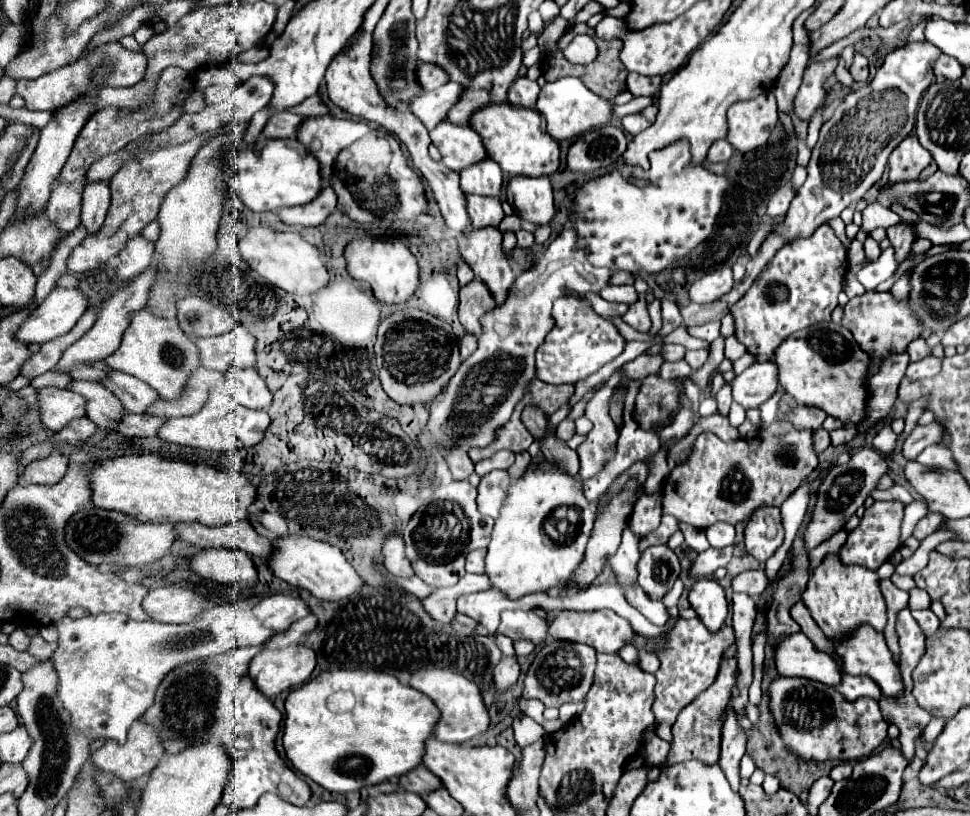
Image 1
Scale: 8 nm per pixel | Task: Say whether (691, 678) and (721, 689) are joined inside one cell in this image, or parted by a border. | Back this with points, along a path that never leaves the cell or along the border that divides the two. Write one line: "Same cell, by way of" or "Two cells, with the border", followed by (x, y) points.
Two cells, with the border (672, 742), (672, 728), (676, 723), (677, 717), (685, 707), (693, 703), (701, 693), (704, 693), (715, 682), (720, 662), (723, 658)

